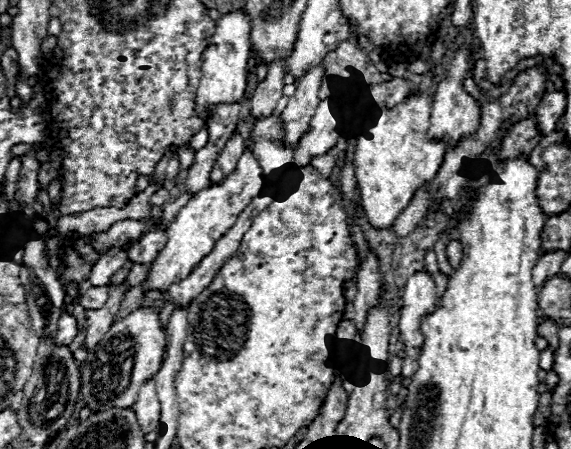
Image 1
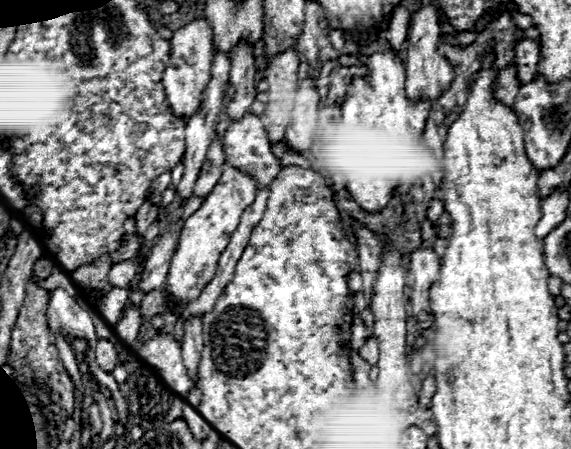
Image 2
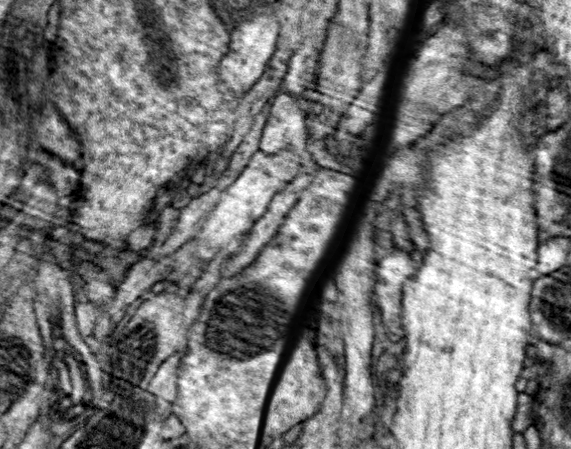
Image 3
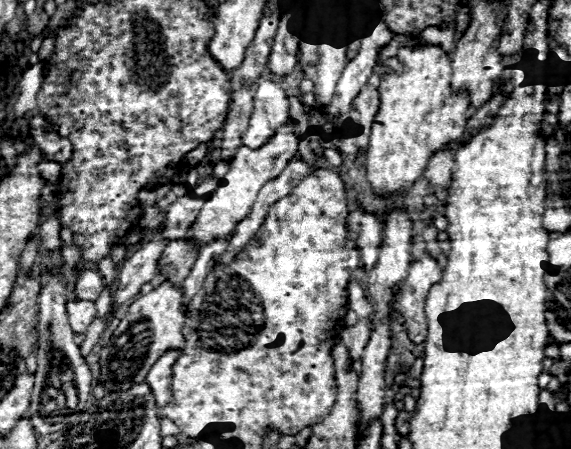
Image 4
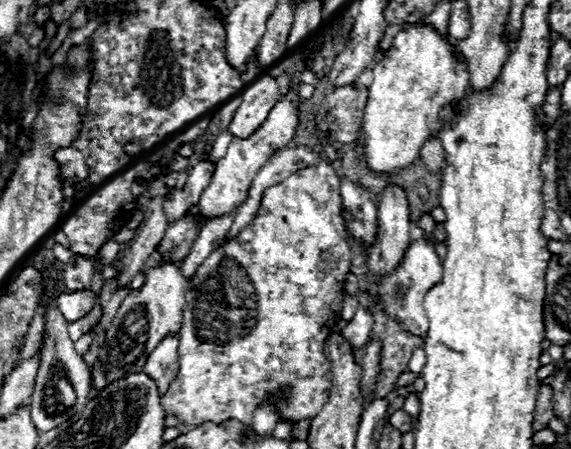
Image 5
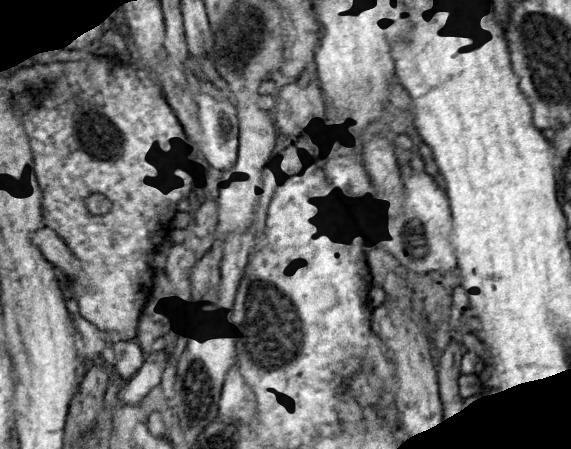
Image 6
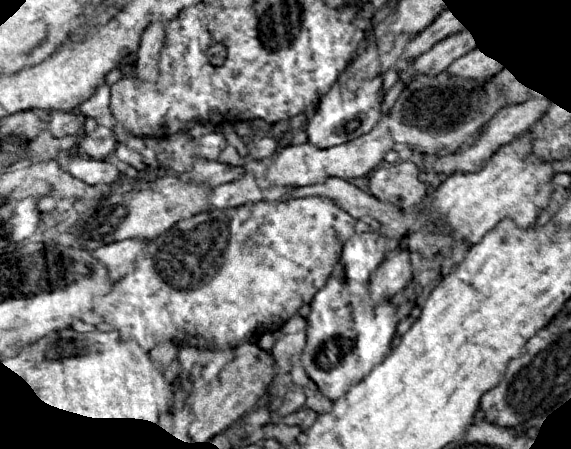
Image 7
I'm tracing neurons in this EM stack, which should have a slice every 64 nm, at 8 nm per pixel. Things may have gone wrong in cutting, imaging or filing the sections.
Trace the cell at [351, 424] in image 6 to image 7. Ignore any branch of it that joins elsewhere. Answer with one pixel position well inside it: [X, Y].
[167, 353]

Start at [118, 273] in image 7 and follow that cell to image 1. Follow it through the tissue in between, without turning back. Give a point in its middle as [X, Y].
[148, 408]

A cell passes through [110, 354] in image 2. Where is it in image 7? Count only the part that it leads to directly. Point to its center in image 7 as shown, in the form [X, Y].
[94, 174]

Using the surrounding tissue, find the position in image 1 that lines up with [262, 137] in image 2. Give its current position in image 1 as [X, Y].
[285, 130]

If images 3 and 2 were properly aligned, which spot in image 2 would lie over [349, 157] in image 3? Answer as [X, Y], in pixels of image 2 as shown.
[308, 148]

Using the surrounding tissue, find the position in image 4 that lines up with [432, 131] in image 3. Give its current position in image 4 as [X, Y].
[461, 135]

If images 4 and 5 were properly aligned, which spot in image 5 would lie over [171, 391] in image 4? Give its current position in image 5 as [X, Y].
[165, 385]

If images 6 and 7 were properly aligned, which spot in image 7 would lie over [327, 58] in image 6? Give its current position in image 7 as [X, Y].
[456, 186]

